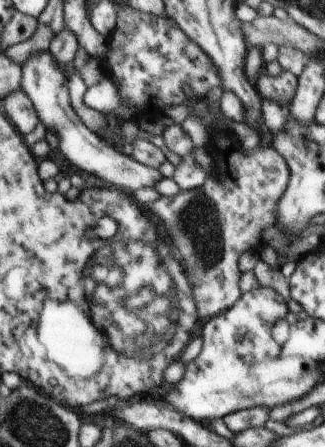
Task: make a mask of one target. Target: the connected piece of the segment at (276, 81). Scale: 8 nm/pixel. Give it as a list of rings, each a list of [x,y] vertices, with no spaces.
[[[263,71],[255,87],[263,100],[289,105],[295,98],[295,87],[299,87],[299,81],[290,71],[281,71],[279,75],[269,75]]]

